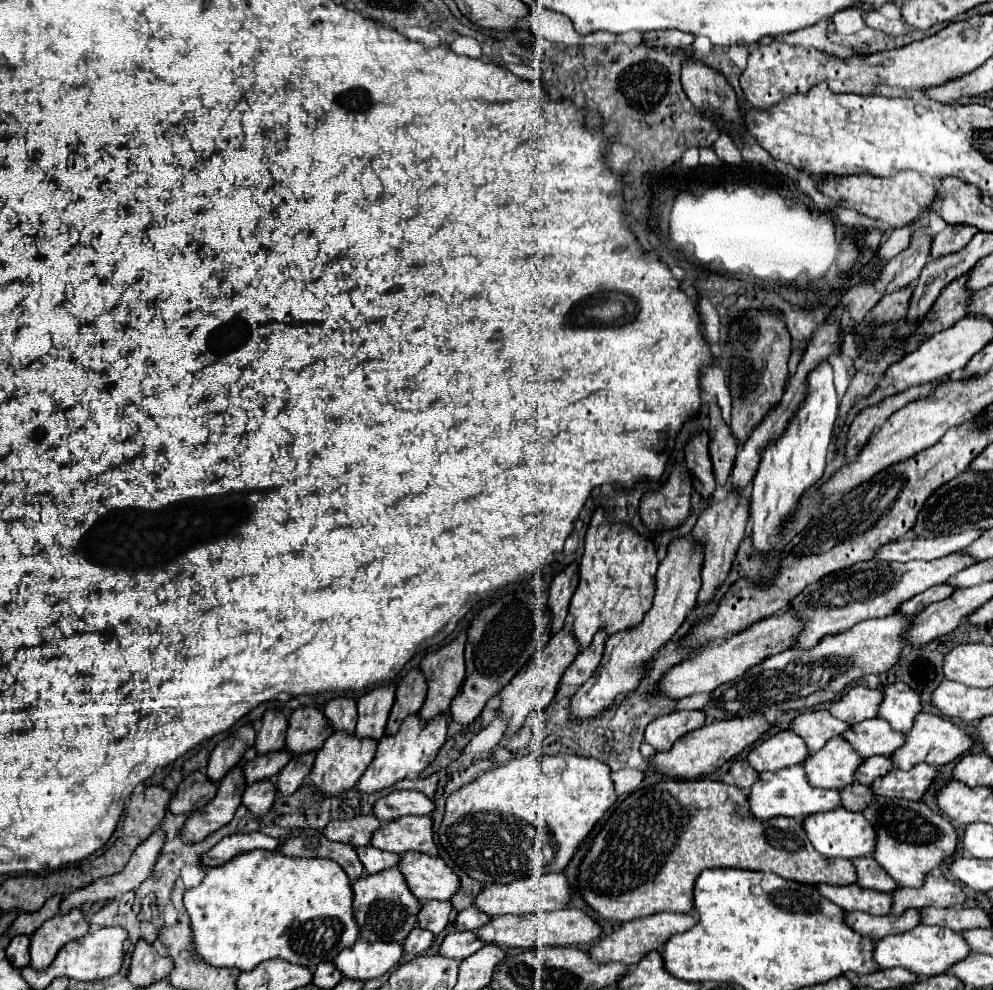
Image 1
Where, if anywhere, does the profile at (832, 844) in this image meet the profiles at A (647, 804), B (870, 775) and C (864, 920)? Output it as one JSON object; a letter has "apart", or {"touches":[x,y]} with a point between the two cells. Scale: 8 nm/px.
{"A":{"touches":[817,850]},"B":"apart","C":"apart"}

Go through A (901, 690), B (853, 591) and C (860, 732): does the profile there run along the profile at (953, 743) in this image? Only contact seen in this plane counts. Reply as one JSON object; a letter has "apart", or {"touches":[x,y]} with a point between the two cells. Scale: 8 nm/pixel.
{"A":{"touches":[913,722]},"B":"apart","C":{"touches":[901,746]}}

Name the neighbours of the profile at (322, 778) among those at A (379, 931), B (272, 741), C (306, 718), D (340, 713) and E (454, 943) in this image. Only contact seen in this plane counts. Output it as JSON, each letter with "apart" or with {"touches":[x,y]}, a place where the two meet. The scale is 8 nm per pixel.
{"A":"apart","B":"apart","C":{"touches":[323,742]},"D":{"touches":[344,732]},"E":"apart"}

